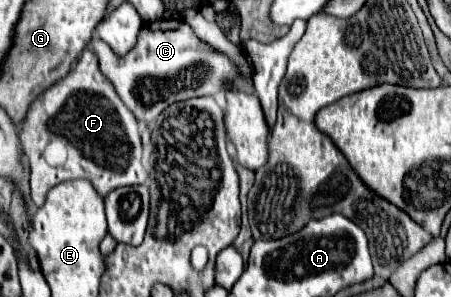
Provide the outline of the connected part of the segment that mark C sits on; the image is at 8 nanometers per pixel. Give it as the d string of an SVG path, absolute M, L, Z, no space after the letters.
M157 19L145 23L135 47L125 55L117 55L99 37L89 41L89 49L97 55L101 73L111 81L121 101L129 107L135 119L145 125L151 125L171 103L223 91L223 87L237 75L235 65L223 53L199 41L191 27L179 19Z

